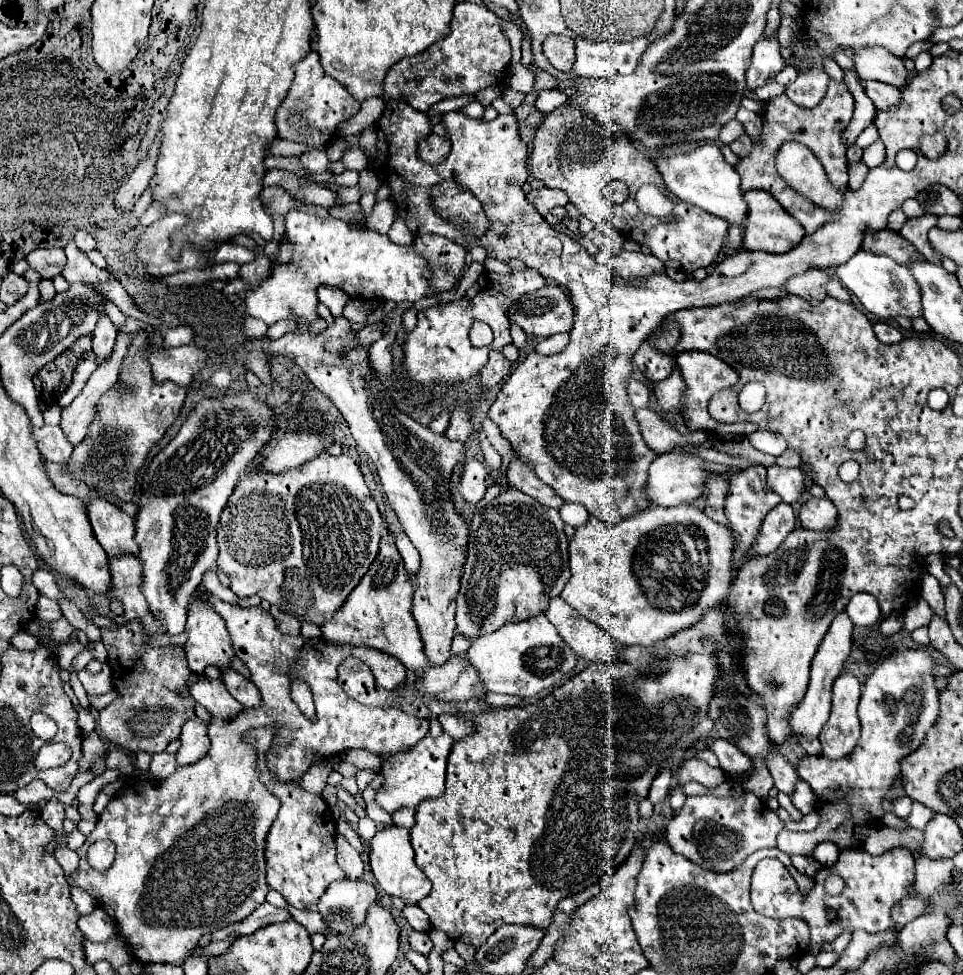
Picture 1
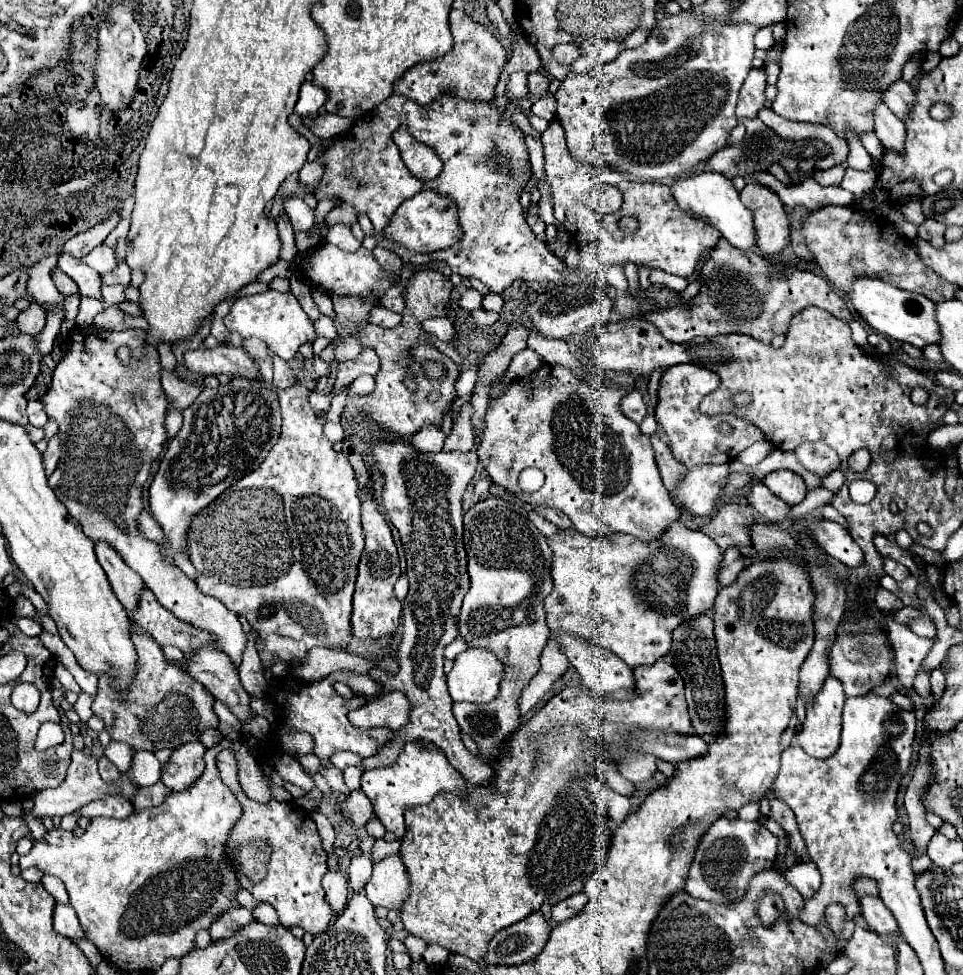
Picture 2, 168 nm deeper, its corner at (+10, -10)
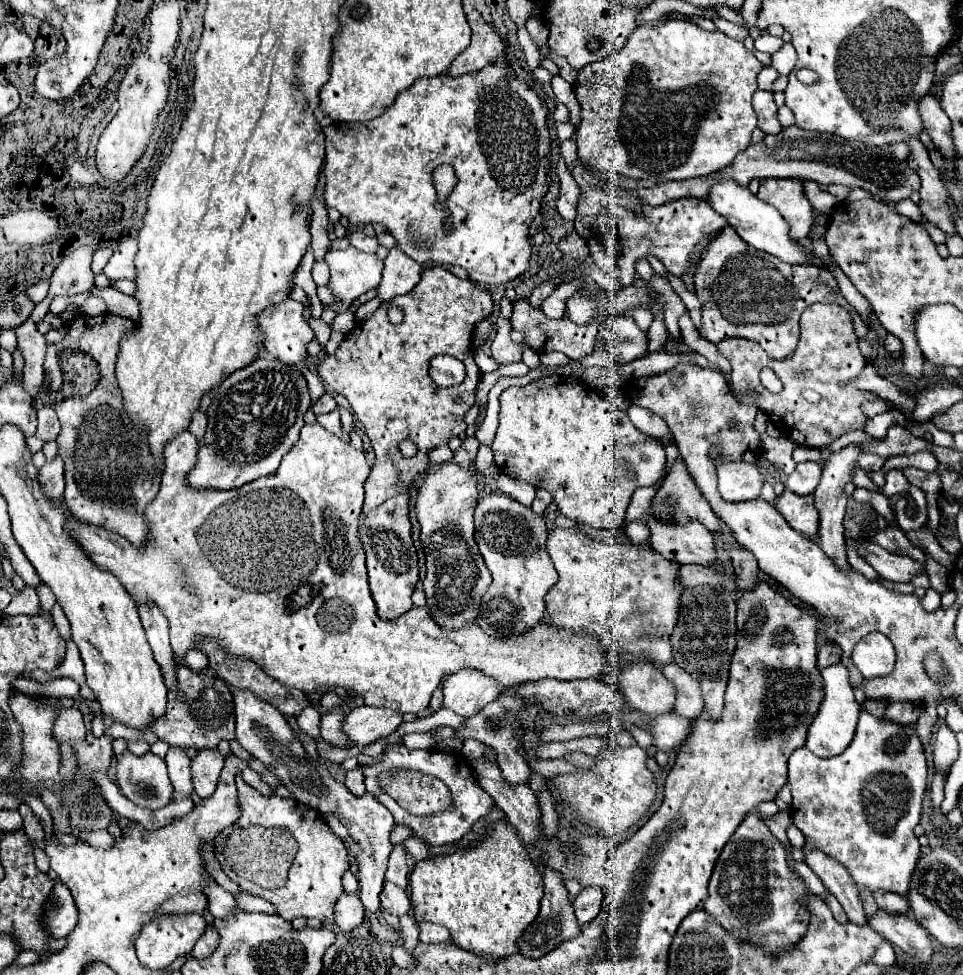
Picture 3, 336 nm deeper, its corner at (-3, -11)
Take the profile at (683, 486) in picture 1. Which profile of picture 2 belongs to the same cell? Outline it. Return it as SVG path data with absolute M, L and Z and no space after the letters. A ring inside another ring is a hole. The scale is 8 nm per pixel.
M705 464L689 470L685 480L677 486L677 508L693 516L711 516L721 504L721 492L727 486L729 474L727 464Z

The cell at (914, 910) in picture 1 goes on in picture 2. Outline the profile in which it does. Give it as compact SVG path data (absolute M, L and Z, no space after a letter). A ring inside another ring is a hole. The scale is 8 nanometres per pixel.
M863 896L861 912L867 924L877 930L877 934L893 934L899 930L895 916L891 914L891 910L883 904L879 896Z

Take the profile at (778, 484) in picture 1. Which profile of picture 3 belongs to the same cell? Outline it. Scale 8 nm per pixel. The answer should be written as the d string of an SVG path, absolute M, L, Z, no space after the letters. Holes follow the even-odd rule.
M798 463L794 473L788 475L784 487L796 495L812 495L820 483L822 467L818 463Z

